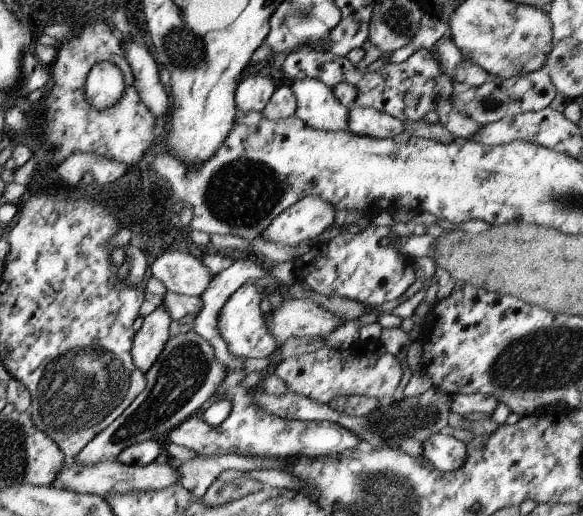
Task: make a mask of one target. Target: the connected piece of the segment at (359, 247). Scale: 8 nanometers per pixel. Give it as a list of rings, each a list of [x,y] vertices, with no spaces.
[[[366,226],[358,234],[340,232],[336,238],[326,242],[324,246],[312,246],[306,254],[302,254],[302,262],[308,264],[304,268],[304,282],[322,296],[340,296],[350,298],[354,302],[364,304],[366,308],[380,308],[382,302],[390,302],[400,298],[406,288],[414,282],[414,272],[410,268],[410,258],[404,258],[392,246],[382,248],[378,240],[382,236],[396,238],[388,232],[388,228]]]

